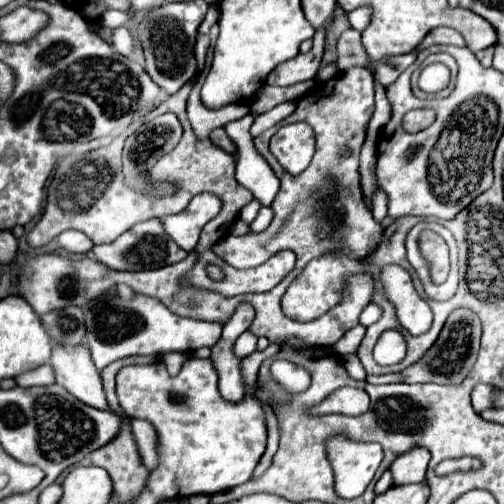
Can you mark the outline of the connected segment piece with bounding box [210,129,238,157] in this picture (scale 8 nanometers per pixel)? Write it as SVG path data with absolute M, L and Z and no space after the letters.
M214 129L212 133L210 133L210 141L214 143L214 145L218 145L218 147L222 147L222 149L226 149L228 153L232 153L234 157L236 157L236 153L238 153L238 149L236 149L236 145L234 145L234 141L226 135L226 131L224 129Z

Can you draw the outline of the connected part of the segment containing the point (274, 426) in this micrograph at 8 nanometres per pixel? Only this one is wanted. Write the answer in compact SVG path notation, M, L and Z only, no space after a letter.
M264 405L264 409L266 409L266 415L268 415L268 447L266 447L266 451L264 451L258 467L254 469L254 477L260 477L270 467L272 457L274 457L274 453L278 449L278 441L280 441L280 425L278 425L278 419L272 413L272 409L268 409L266 405Z

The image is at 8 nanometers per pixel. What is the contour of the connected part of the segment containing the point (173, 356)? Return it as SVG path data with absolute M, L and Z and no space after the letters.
M164 353L164 357L162 357L168 373L172 373L172 375L176 375L180 371L180 367L186 359L188 359L188 353Z

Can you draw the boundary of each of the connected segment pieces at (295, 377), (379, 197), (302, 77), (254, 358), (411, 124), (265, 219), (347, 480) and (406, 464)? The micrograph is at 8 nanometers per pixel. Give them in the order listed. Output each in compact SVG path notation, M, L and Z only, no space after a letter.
M276 359L270 369L272 369L272 377L280 385L284 385L290 393L300 393L310 385L310 373L302 365L296 365L286 359Z
M380 189L374 195L374 203L372 203L372 215L374 219L380 223L386 217L386 197L384 193L380 193Z
M328 25L324 27L324 29L318 29L318 31L315 32L313 36L313 46L308 53L299 53L294 57L294 59L288 59L284 65L278 65L270 75L267 77L267 84L272 85L272 86L281 86L281 87L286 87L290 85L294 85L294 83L300 83L300 81L308 81L308 79L314 79L314 75L317 75L320 63L322 61L322 56L323 56L323 51L324 51L324 46L325 46L325 39L326 39L326 29L328 29Z
M270 345L266 351L256 351L252 353L250 357L242 359L242 373L244 373L244 379L246 379L246 393L248 395L254 395L252 393L252 377L256 377L258 369L260 369L260 363L266 359L266 357L272 357L272 351L276 351L278 347L276 345Z
M416 109L416 111L408 112L402 121L405 131L417 133L434 123L434 111L432 109Z
M262 207L258 217L252 221L250 231L264 231L270 225L270 221L272 221L272 209L270 207Z
M332 437L328 457L336 475L336 493L344 499L354 499L372 481L383 460L383 450L378 443L354 443L344 441L344 437Z
M416 447L404 455L400 455L390 471L394 475L394 485L410 485L410 483L422 483L426 475L428 465L428 451L422 447Z

